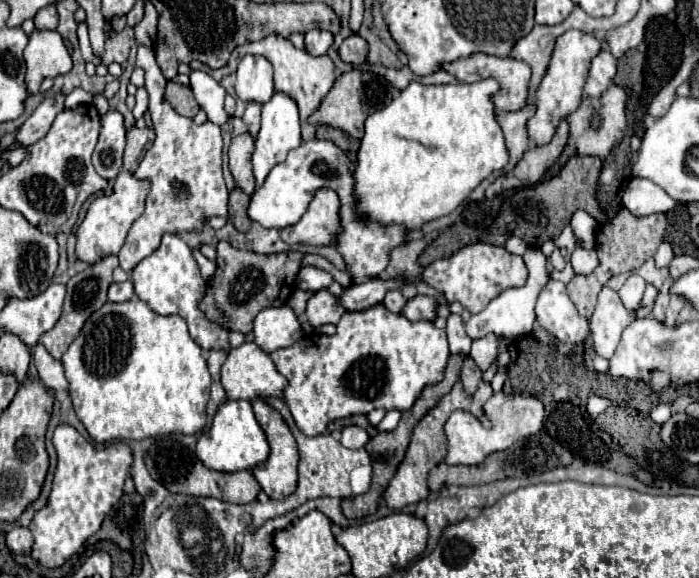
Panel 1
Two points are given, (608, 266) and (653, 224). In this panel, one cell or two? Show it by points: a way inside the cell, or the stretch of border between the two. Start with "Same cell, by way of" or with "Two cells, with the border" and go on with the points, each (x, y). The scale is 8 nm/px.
Same cell, by way of (631, 241)

